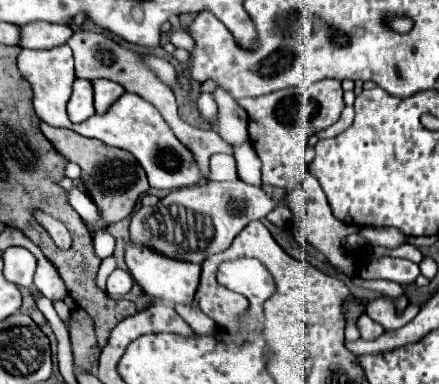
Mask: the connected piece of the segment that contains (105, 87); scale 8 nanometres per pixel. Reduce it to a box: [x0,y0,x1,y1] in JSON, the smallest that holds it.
[92,80,124,114]

